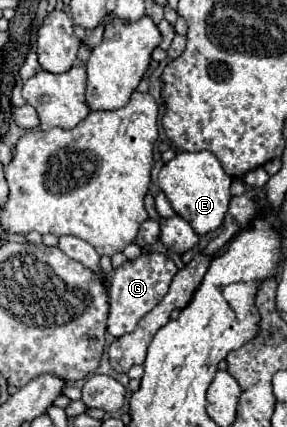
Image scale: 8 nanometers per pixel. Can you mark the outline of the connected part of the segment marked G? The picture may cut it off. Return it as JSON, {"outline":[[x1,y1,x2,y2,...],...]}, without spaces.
{"outline":[[143,253,135,261,125,261,125,265,117,267,109,279,111,281,111,287,109,287,111,311,109,311,107,331,113,337,131,333,141,321,141,317,149,313,165,297,175,273,177,273,175,263,163,253]]}

